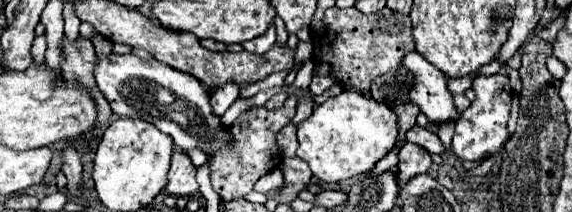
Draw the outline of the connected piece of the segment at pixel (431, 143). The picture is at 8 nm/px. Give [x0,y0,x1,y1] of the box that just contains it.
[405,125,445,155]

